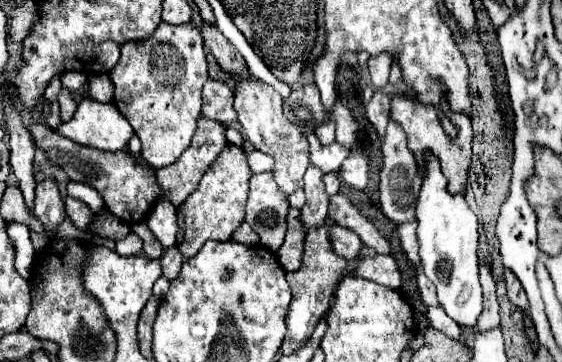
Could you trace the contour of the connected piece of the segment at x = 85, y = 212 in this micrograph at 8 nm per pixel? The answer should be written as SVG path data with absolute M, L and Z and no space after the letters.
M66 197L64 205L66 205L66 215L74 223L74 227L88 233L88 223L92 223L90 207L78 199L72 199L72 197Z

